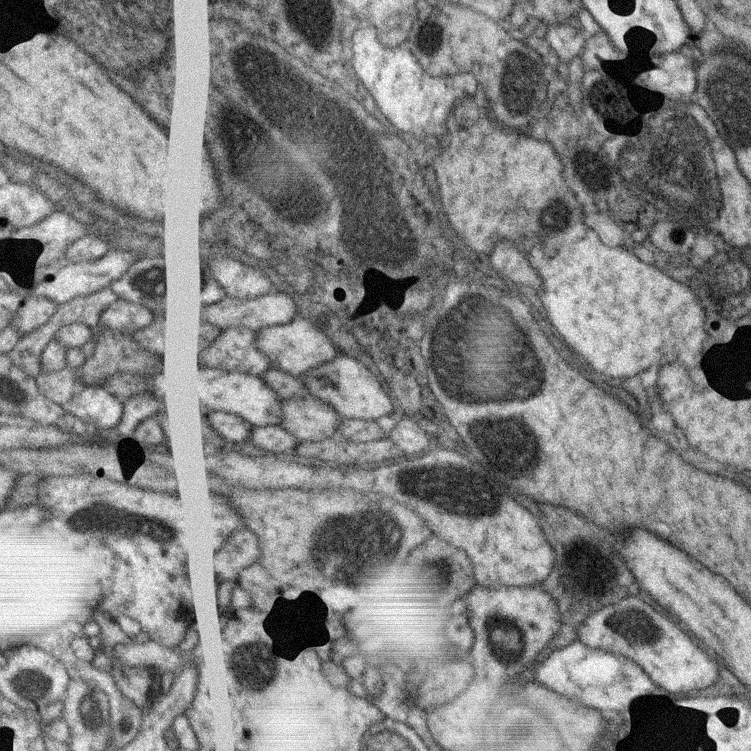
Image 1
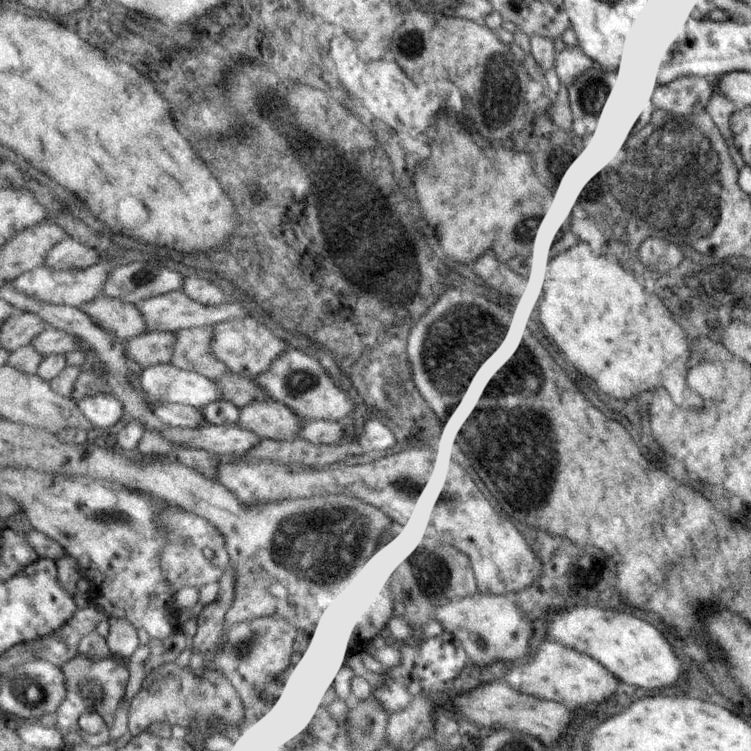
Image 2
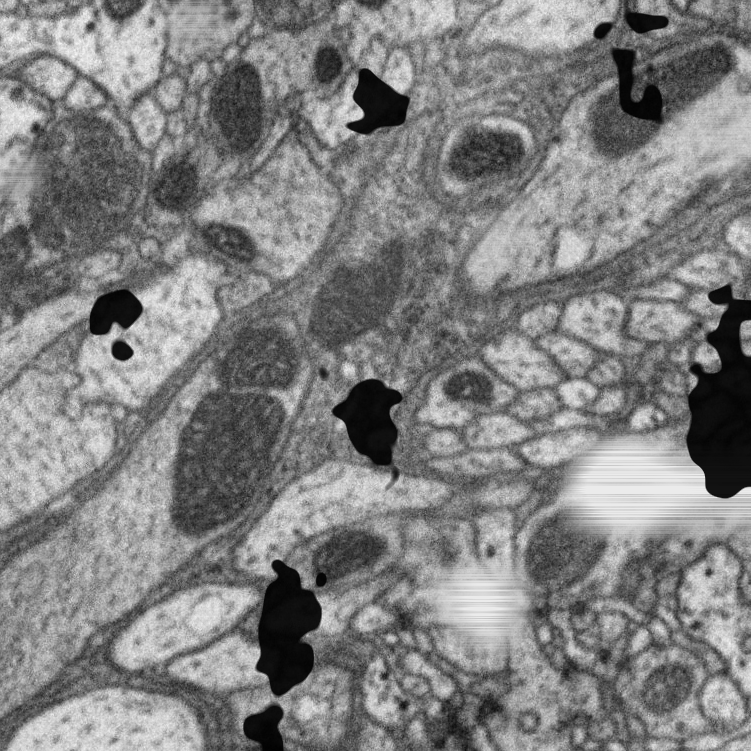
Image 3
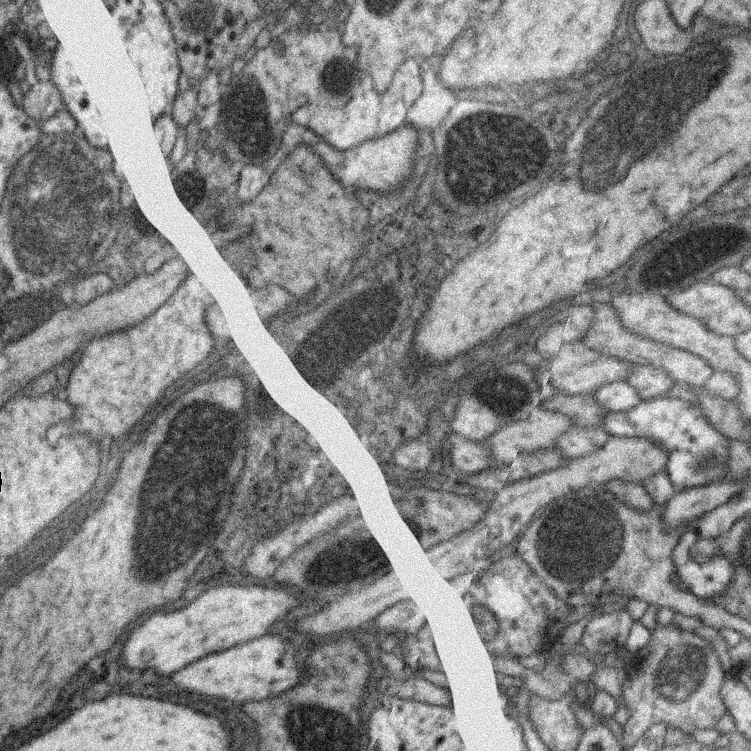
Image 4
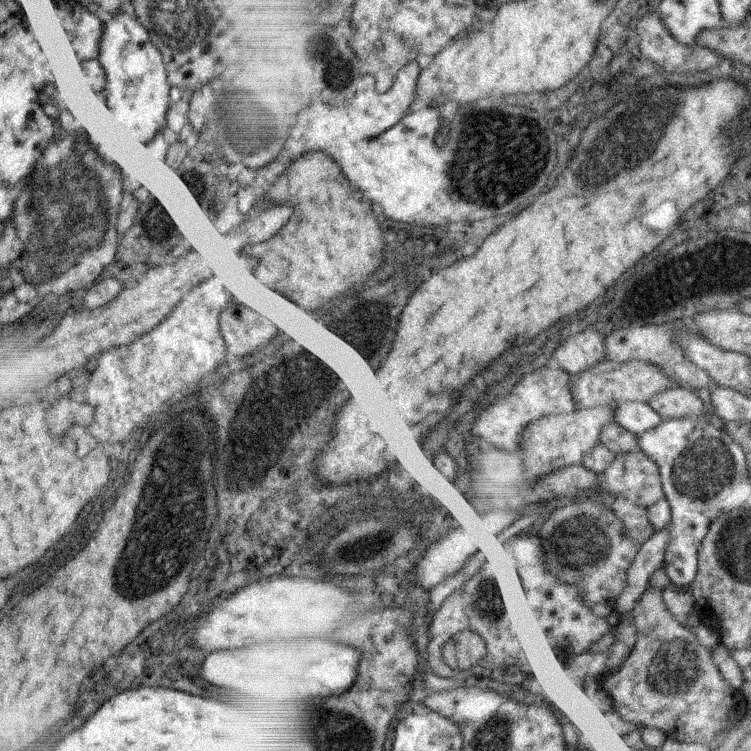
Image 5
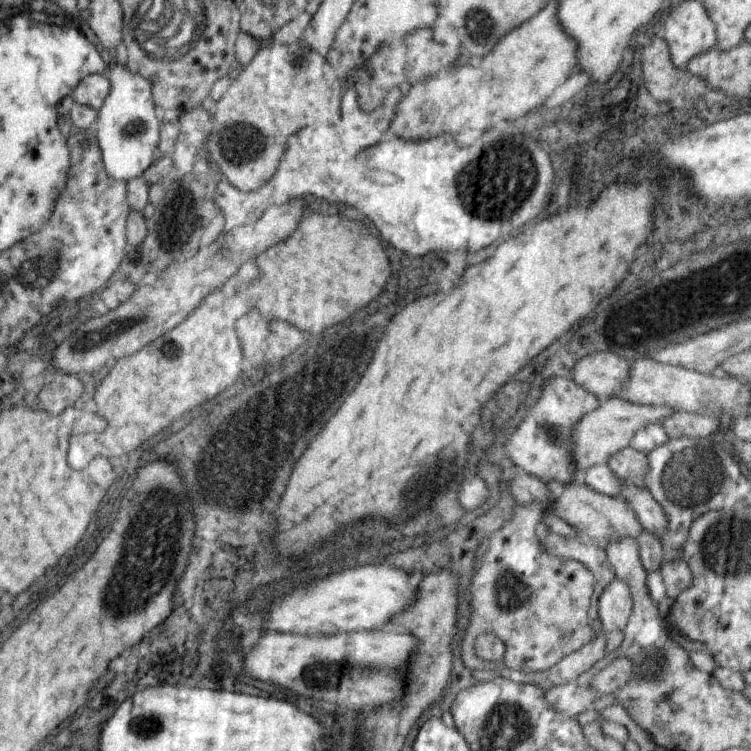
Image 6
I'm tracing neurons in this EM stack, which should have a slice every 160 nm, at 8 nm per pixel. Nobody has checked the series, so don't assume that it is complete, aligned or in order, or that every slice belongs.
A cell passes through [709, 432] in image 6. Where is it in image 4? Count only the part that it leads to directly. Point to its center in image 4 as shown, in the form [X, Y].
[651, 383]

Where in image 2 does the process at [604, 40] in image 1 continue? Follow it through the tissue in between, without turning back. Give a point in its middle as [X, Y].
[570, 63]

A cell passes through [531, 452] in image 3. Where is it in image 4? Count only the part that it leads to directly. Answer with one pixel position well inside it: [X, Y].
[578, 443]

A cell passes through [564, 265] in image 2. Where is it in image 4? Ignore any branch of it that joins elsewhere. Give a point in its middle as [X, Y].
[119, 377]

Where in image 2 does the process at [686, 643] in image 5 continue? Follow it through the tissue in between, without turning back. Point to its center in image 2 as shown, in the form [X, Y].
[100, 686]

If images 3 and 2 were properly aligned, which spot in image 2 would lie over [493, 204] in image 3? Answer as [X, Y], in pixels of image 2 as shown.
[250, 200]

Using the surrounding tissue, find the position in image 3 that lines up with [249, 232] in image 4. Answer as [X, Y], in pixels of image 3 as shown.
[239, 232]

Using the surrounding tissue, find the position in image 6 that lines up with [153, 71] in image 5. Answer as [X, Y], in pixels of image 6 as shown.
[143, 79]

